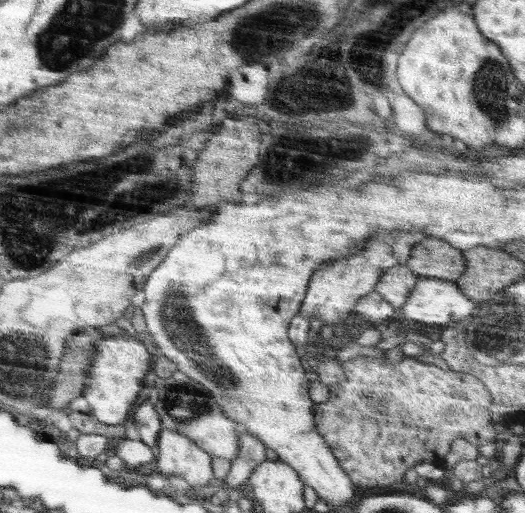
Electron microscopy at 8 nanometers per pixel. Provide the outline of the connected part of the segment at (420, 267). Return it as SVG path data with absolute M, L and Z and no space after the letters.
M426 237L415 244L406 260L406 267L420 277L458 280L466 270L462 251L448 242Z

